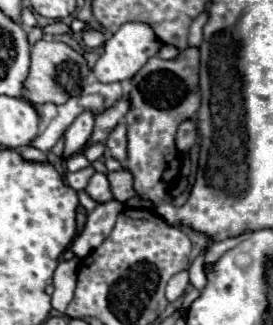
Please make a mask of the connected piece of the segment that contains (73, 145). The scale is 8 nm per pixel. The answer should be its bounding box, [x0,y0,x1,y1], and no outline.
[64,110,94,156]

